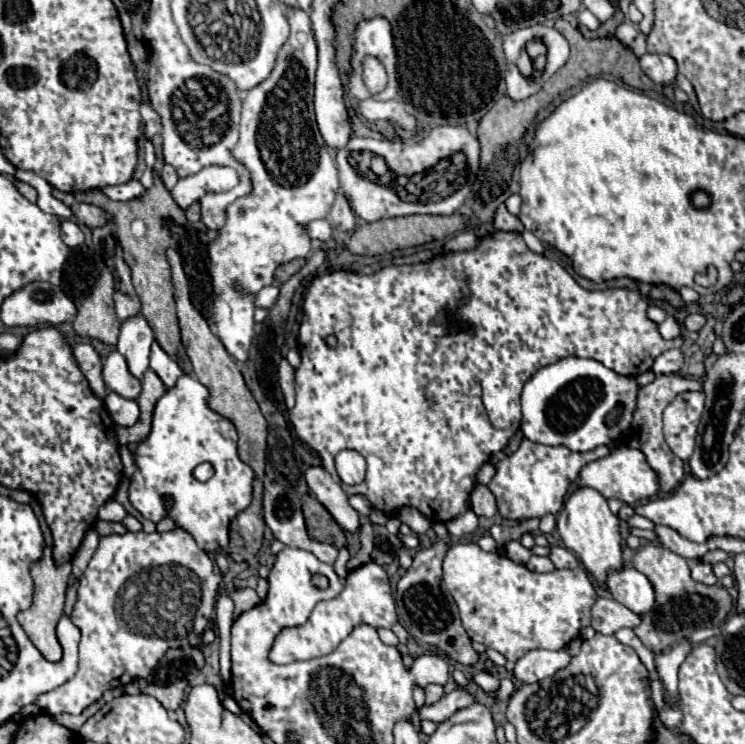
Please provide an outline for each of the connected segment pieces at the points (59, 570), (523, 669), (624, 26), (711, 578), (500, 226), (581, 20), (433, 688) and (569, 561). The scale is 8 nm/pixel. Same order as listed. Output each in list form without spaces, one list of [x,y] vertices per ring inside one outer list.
[[[44,548],[44,558],[42,562],[36,562],[30,566],[36,590],[34,590],[34,604],[18,614],[18,622],[24,628],[26,636],[32,640],[32,644],[40,650],[40,654],[44,654],[44,658],[48,658],[50,662],[60,662],[62,658],[62,646],[56,638],[56,624],[62,616],[62,608],[64,608],[64,592],[66,592],[66,582],[68,576],[72,572],[70,562],[66,564],[54,564],[52,558],[52,548]]]
[[[530,650],[516,662],[514,676],[526,684],[540,682],[556,674],[556,670],[568,666],[568,662],[570,656],[566,650]]]
[[[622,22],[622,24],[616,28],[616,38],[618,38],[622,44],[626,44],[626,46],[636,38],[636,34],[638,34],[638,28],[636,28],[634,24],[630,24],[630,22]]]
[[[690,560],[690,570],[692,570],[692,578],[694,578],[696,582],[716,584],[716,576],[714,576],[710,564],[700,562],[700,560]]]
[[[502,204],[494,216],[494,230],[510,230],[510,232],[522,232],[524,224],[520,222],[520,218],[512,216],[506,206]]]
[[[582,8],[582,10],[578,12],[578,16],[576,16],[576,18],[578,18],[578,24],[586,26],[588,30],[596,30],[596,28],[600,26],[600,22],[598,22],[598,20],[592,16],[592,12],[588,12],[586,8]]]
[[[428,684],[428,686],[424,688],[424,692],[426,692],[426,704],[434,704],[434,702],[438,702],[438,700],[444,696],[444,686]]]
[[[552,546],[548,558],[552,558],[556,568],[578,568],[580,566],[576,556],[568,548],[562,548],[562,546]]]

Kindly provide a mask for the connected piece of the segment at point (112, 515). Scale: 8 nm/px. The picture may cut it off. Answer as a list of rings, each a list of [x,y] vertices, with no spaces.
[[[110,498],[110,500],[98,510],[98,518],[100,518],[100,520],[124,520],[124,516],[126,516],[126,510],[124,510],[114,498]]]

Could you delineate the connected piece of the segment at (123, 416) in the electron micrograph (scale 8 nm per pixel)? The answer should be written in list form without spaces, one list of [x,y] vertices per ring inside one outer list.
[[[110,392],[104,400],[104,406],[106,410],[110,412],[114,424],[118,426],[134,426],[140,418],[140,410],[138,410],[138,404],[134,400],[126,400],[114,392]]]

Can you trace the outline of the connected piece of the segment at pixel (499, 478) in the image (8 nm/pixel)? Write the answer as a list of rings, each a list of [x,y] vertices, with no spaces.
[[[524,438],[514,454],[510,454],[508,458],[496,464],[498,470],[492,482],[488,484],[488,488],[494,492],[498,502],[498,512],[506,520],[522,522],[530,518],[542,518],[546,514],[558,514],[566,498],[566,480],[574,482],[582,466],[598,458],[604,458],[608,454],[610,454],[610,446],[600,446],[596,450],[582,454],[582,452],[572,452],[566,446],[544,446]]]

